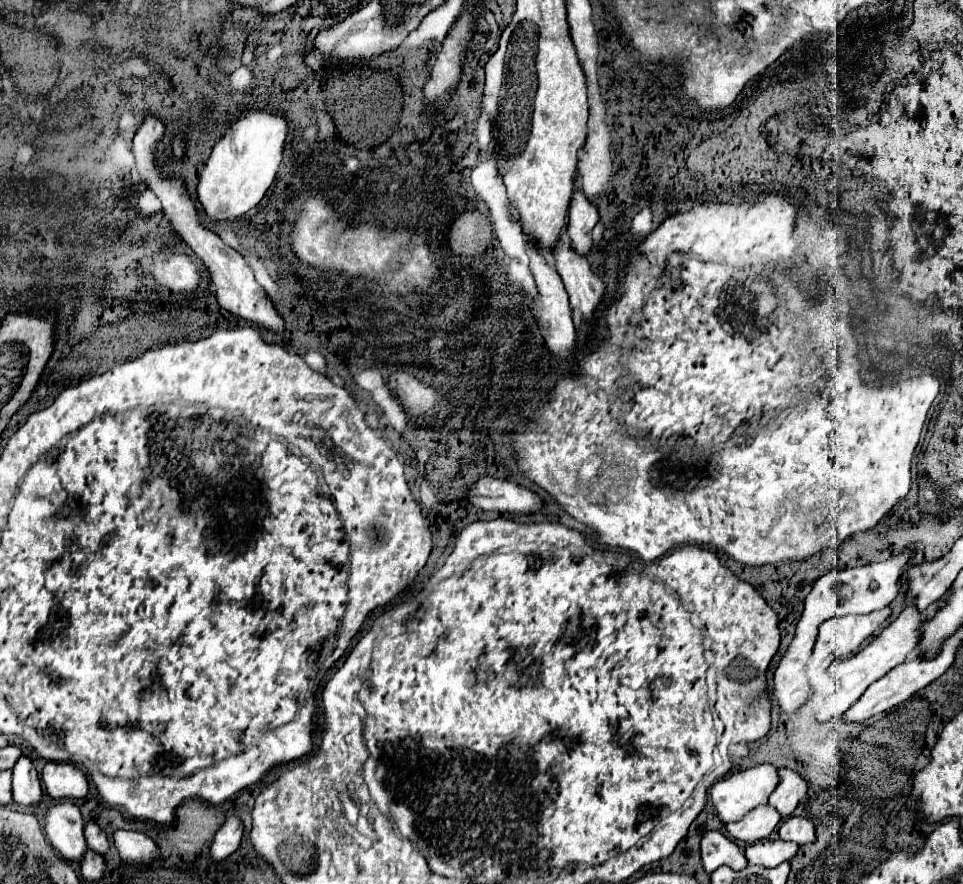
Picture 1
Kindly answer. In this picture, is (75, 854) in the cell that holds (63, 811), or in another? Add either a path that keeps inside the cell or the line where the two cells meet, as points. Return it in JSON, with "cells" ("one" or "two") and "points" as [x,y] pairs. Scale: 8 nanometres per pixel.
{"cells":"one","points":[[58,821],[73,853]]}

